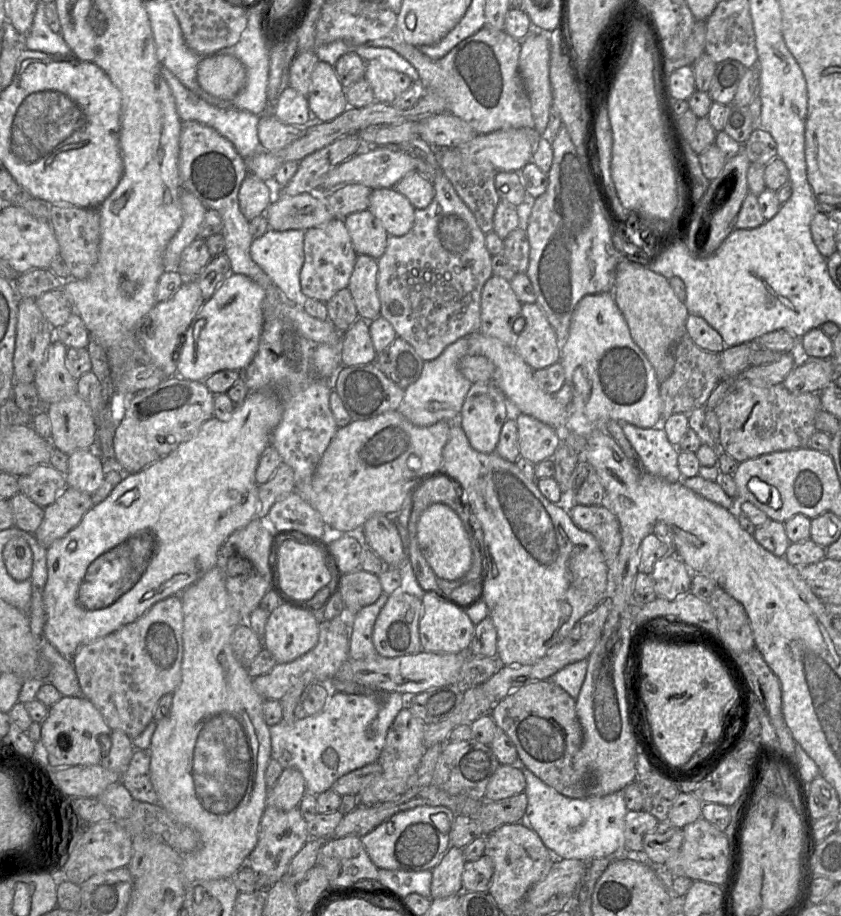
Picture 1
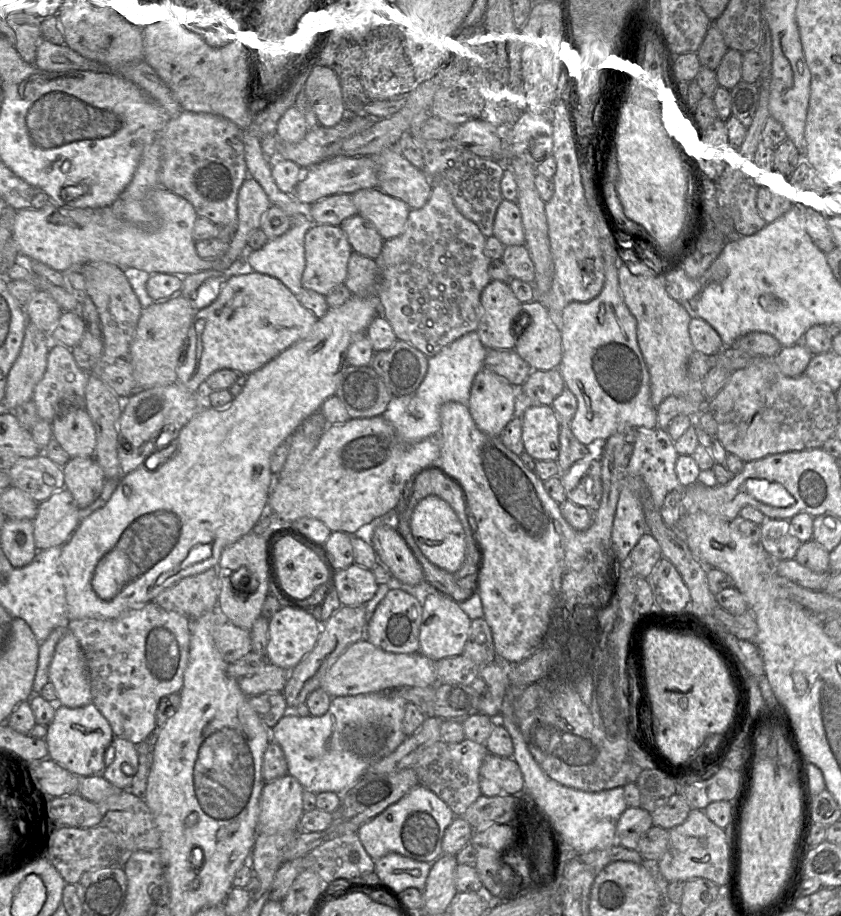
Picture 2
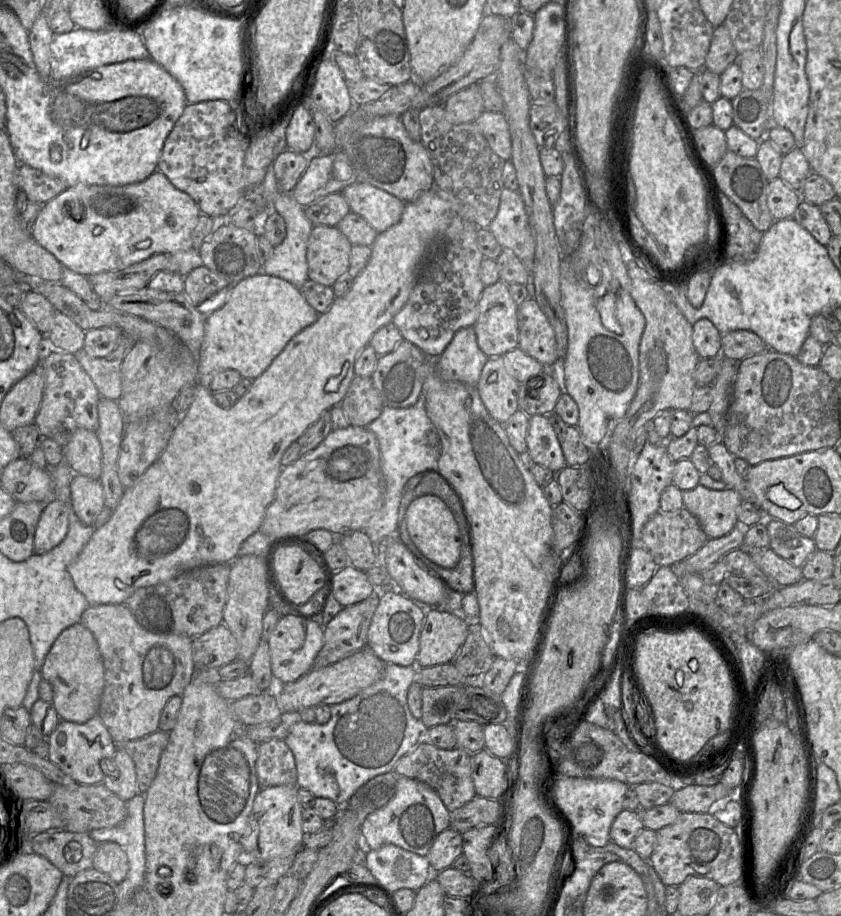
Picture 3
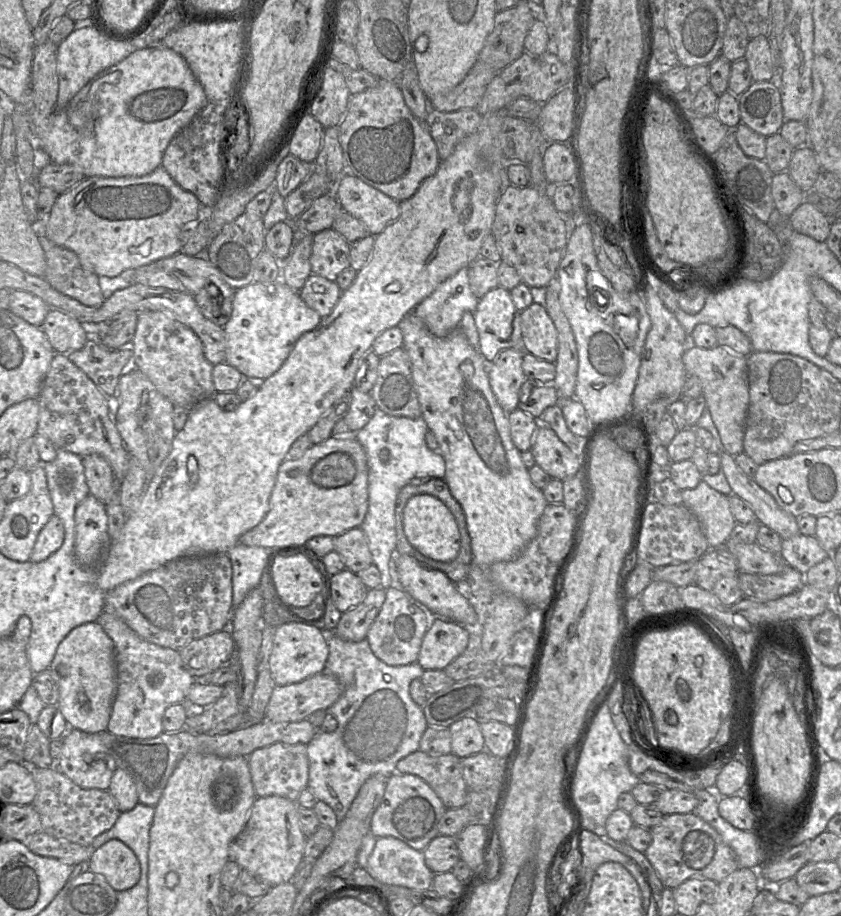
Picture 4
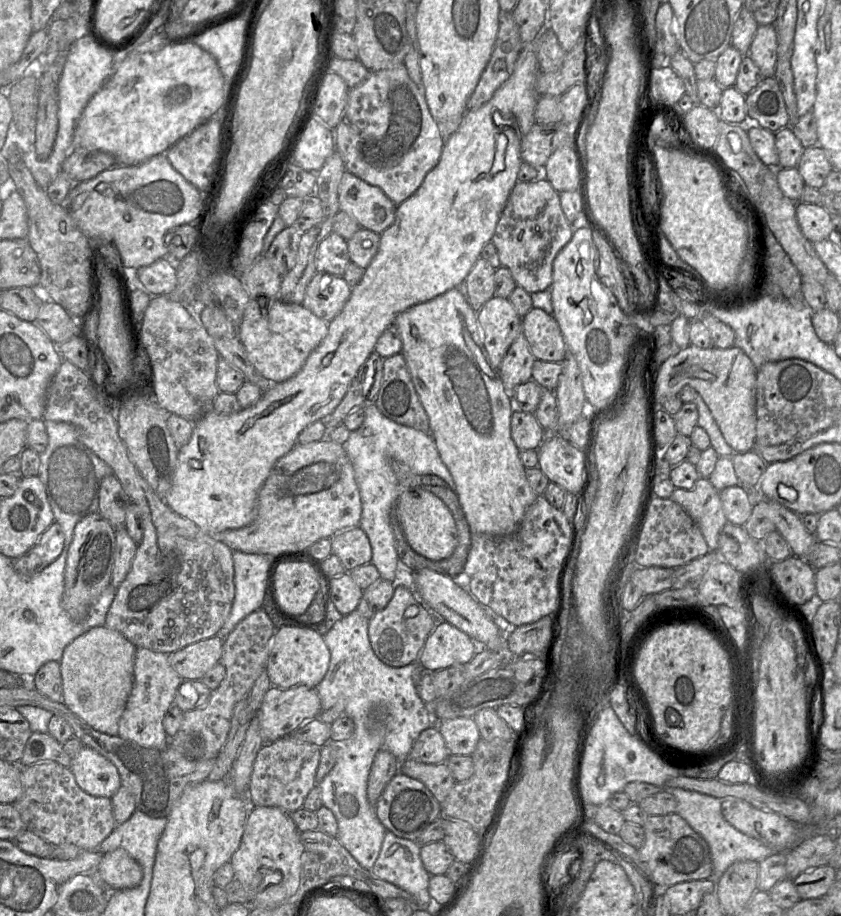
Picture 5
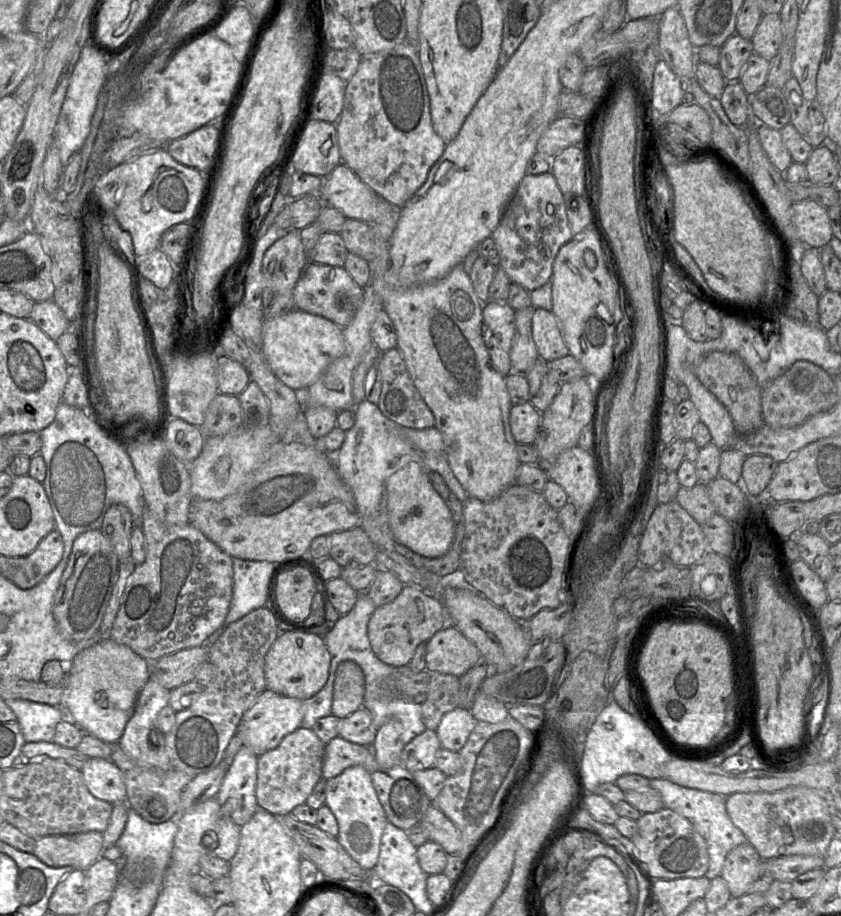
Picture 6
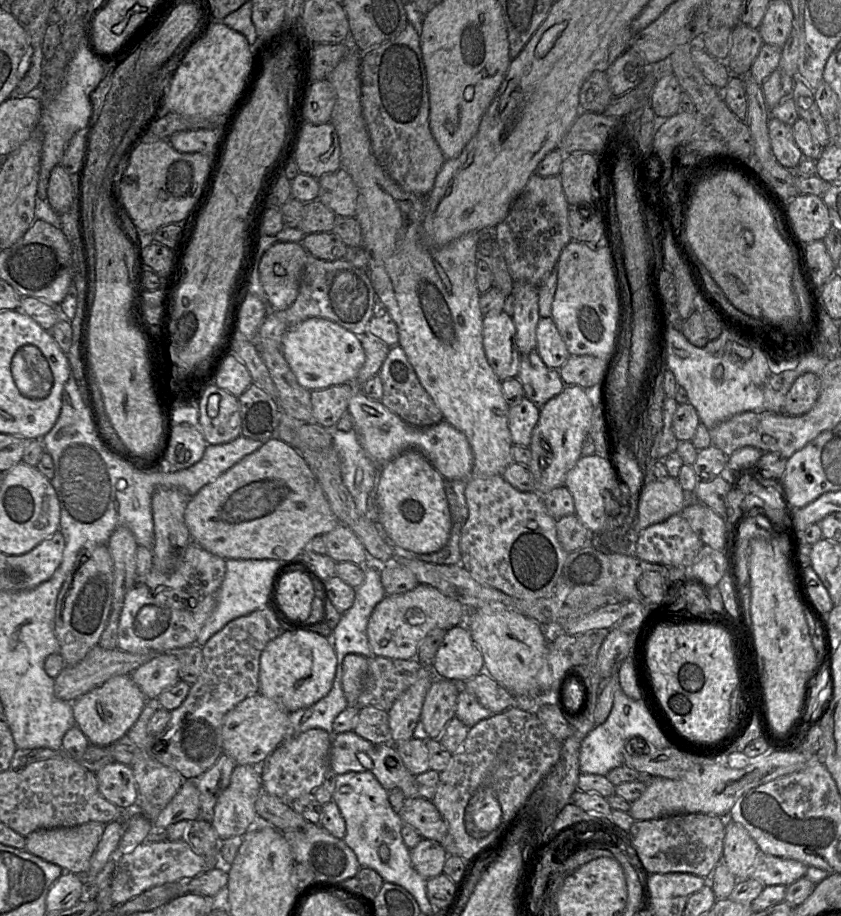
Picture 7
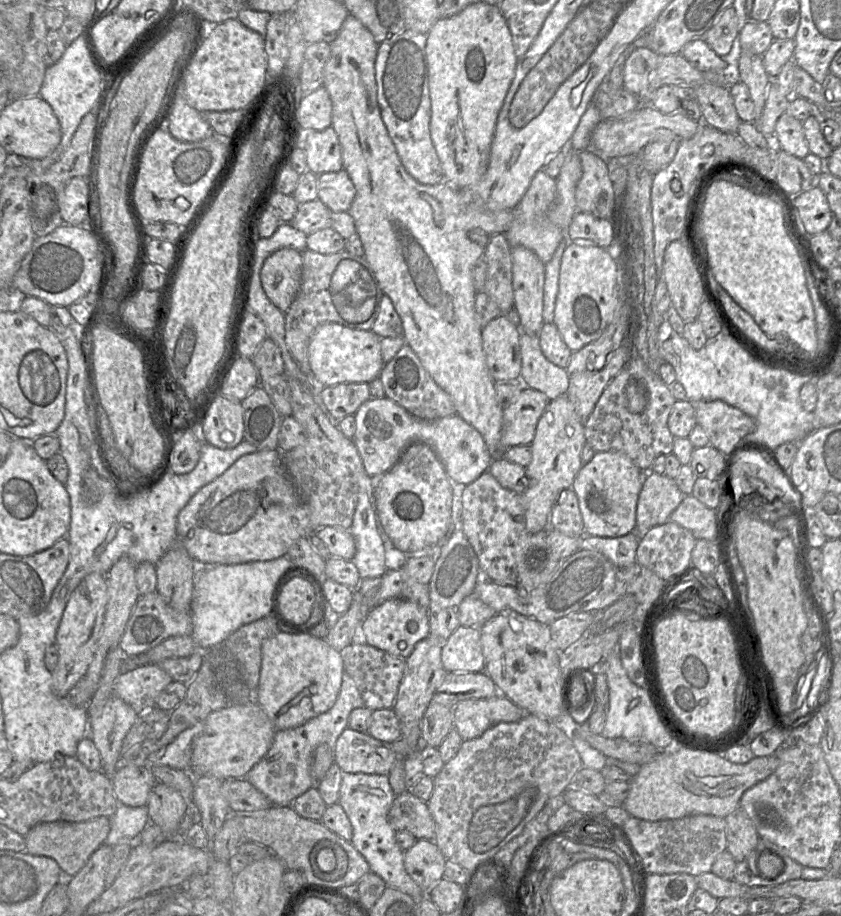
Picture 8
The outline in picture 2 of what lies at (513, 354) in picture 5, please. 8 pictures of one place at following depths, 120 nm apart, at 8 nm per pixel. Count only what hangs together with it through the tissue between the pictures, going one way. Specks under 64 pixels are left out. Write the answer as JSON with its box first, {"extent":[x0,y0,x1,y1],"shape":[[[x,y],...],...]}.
{"extent":[467,368,520,437],"shape":[[[483,368],[473,380],[467,406],[479,430],[500,437],[511,419],[520,414],[519,389]]]}

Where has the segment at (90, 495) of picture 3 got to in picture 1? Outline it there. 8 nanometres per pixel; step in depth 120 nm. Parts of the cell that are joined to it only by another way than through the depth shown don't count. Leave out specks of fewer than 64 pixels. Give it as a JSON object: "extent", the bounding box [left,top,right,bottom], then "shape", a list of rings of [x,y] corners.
{"extent":[67,449,106,495],"shape":[[[95,449],[77,450],[68,458],[67,486],[92,495],[101,486],[106,470]]]}

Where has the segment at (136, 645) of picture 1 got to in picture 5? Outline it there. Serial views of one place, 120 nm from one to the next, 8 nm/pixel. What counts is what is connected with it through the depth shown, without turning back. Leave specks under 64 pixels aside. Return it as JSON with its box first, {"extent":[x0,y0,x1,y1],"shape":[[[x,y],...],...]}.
{"extent":[118,648,183,749],"shape":[[[136,648],[133,686],[125,709],[119,719],[118,736],[143,747],[164,749],[169,745],[162,720],[174,704],[176,690],[183,679],[174,671],[168,661],[168,654],[146,648]]]}

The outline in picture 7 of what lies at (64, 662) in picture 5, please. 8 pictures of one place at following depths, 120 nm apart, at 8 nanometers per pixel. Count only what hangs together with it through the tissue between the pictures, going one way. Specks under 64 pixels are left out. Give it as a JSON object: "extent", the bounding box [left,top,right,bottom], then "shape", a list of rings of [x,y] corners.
{"extent":[72,675,146,747],"shape":[[[117,675],[72,702],[75,725],[91,745],[108,747],[120,740],[139,717],[146,697],[130,675]]]}

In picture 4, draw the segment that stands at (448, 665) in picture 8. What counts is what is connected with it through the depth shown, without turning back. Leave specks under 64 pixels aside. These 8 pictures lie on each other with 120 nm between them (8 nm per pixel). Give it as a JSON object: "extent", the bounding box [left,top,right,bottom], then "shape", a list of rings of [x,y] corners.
{"extent":[418,617,470,670],"shape":[[[436,617],[424,635],[418,664],[424,670],[444,670],[467,648],[470,629],[450,619]]]}

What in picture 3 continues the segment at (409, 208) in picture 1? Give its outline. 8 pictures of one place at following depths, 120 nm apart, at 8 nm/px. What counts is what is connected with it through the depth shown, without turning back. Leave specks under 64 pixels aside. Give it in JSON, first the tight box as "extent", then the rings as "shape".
{"extent":[341,181,406,233],"shape":[[[357,181],[341,193],[350,210],[364,218],[377,233],[397,224],[406,207],[398,197],[366,182]]]}

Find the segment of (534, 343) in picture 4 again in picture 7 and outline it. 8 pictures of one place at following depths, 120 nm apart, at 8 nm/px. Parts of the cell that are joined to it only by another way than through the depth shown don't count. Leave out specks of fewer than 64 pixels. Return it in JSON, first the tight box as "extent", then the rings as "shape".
{"extent":[536,317,570,369],"shape":[[[540,317],[536,328],[536,350],[550,368],[560,369],[570,353],[552,317]]]}

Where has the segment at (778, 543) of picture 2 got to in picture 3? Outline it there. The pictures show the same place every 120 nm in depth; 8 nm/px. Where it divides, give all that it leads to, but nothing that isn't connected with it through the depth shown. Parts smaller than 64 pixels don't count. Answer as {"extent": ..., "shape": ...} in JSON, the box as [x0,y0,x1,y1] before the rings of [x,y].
{"extent":[766,519,817,567],"shape":[[[766,519],[770,549],[796,567],[802,567],[817,550],[813,538],[801,535],[794,525],[777,519]]]}

